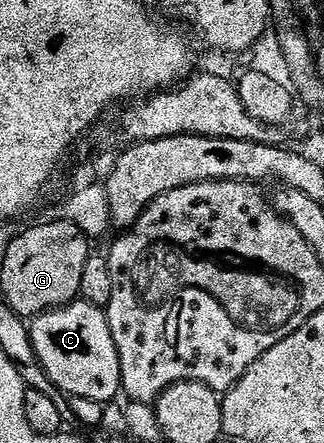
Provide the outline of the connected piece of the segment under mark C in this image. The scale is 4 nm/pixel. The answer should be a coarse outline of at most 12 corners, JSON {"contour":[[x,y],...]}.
{"contour":[[76,299],[29,328],[60,394],[104,403],[123,388],[104,310]]}

